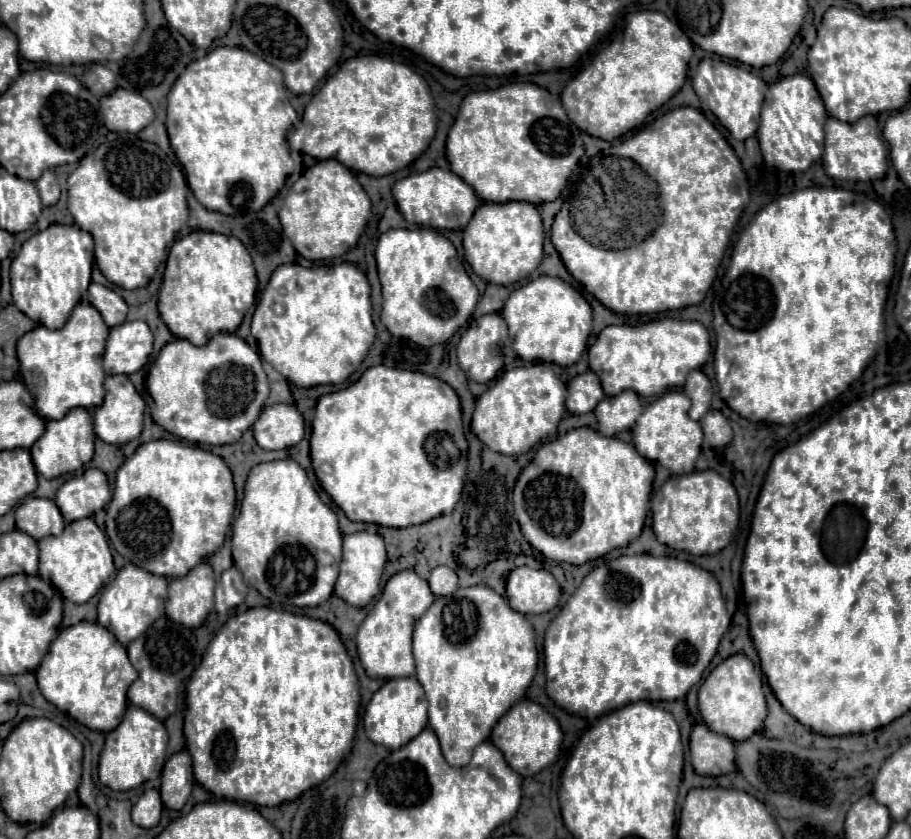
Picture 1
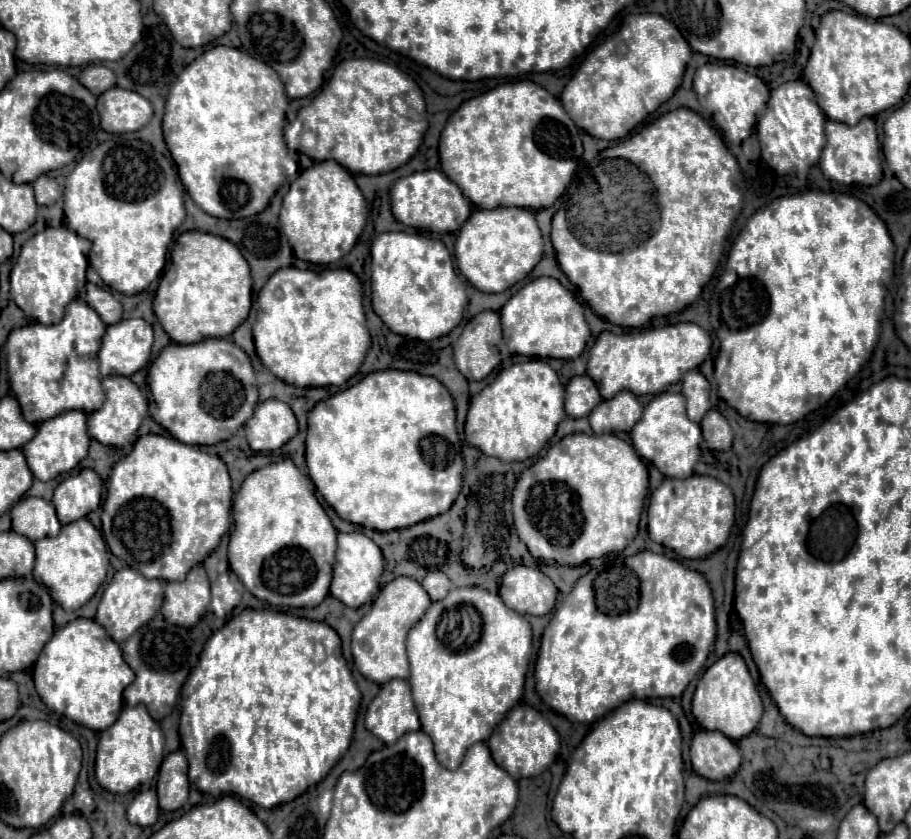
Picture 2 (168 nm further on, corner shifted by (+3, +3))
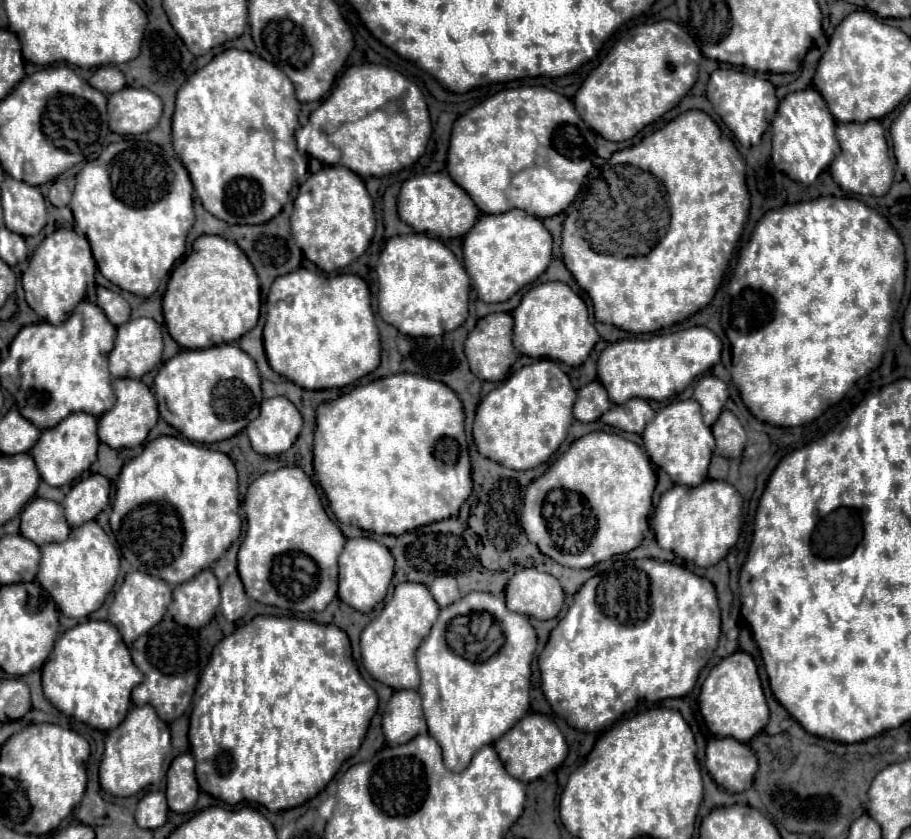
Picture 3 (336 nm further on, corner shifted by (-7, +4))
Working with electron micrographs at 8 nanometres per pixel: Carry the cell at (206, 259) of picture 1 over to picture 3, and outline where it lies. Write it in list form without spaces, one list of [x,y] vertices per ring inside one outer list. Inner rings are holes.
[[[201,235],[191,253],[173,269],[163,297],[169,335],[185,349],[205,349],[241,339],[257,325],[261,307],[259,279],[247,255],[219,235]]]

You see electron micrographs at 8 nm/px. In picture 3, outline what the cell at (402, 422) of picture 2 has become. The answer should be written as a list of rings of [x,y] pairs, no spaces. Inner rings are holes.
[[[397,373],[389,375],[377,381],[371,381],[367,385],[357,385],[353,391],[341,395],[335,401],[325,401],[317,407],[317,429],[315,429],[315,445],[313,445],[313,467],[315,467],[315,477],[319,485],[323,487],[329,505],[337,519],[347,525],[355,525],[365,531],[373,531],[377,535],[403,535],[407,531],[413,531],[421,525],[429,525],[447,517],[453,517],[459,513],[459,507],[467,501],[469,493],[473,491],[473,481],[471,481],[471,459],[469,459],[469,447],[467,447],[467,437],[465,437],[465,427],[463,427],[465,415],[463,415],[463,405],[457,397],[455,391],[451,391],[445,383],[433,381],[423,375],[415,373]]]

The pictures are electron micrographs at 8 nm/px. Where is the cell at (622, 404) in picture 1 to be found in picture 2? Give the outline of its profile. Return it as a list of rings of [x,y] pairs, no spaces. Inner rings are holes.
[[[625,390],[611,400],[603,400],[589,414],[589,424],[595,434],[629,432],[635,426],[635,422],[639,422],[641,414],[643,414],[643,408],[637,402],[635,394]]]

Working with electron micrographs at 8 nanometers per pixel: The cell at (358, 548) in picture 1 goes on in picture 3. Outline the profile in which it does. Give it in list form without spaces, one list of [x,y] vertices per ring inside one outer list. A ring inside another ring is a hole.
[[[369,537],[347,539],[343,553],[339,555],[339,597],[361,613],[371,613],[377,603],[387,595],[393,577],[393,555],[389,549]]]

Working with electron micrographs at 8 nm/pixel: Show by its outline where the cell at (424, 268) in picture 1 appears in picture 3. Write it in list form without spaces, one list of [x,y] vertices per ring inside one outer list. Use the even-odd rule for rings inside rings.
[[[425,233],[395,235],[387,241],[377,263],[379,315],[411,337],[435,337],[455,331],[469,315],[471,279],[457,257]]]

